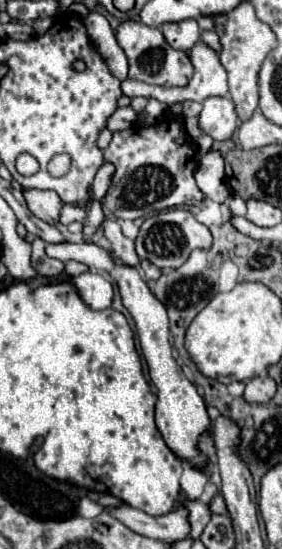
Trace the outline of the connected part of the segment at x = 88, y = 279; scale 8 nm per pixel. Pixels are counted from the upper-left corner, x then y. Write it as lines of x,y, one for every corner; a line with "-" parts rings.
81,273
73,277
73,285
77,287
81,299
93,309
107,309
113,301
113,285
107,277
99,273

